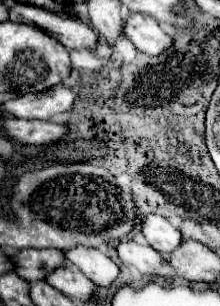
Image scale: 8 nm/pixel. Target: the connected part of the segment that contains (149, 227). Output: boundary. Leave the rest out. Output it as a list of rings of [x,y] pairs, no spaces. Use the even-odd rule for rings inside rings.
[[[148,215],[144,219],[144,225],[142,225],[142,233],[146,237],[146,241],[156,249],[160,251],[164,257],[170,255],[176,247],[182,245],[184,237],[182,233],[166,219],[166,217],[160,217],[160,215]]]

